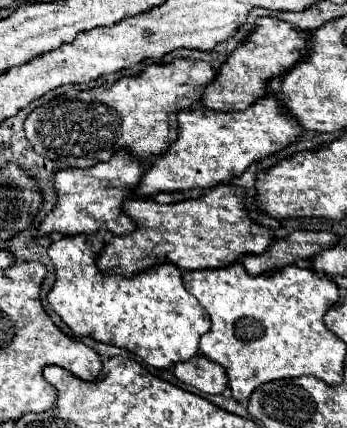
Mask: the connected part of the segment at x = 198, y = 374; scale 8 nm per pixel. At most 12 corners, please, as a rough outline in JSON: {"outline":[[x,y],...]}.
{"outline":[[196,354],[174,376],[204,394],[222,394],[226,370]]}

